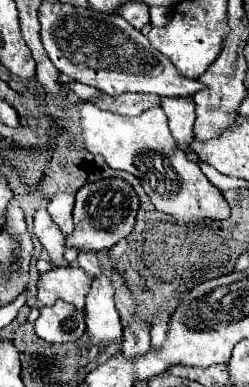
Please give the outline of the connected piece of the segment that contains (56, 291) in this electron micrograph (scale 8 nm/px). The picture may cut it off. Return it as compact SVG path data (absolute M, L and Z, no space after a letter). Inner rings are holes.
M61 266L43 272L37 282L37 298L41 304L65 300L77 310L85 310L85 296L91 286L91 276L79 266Z

